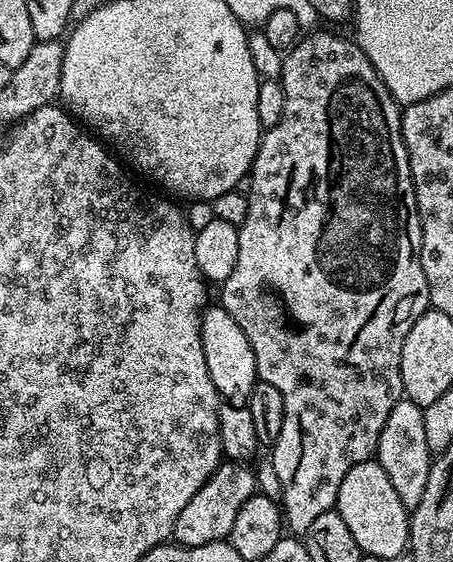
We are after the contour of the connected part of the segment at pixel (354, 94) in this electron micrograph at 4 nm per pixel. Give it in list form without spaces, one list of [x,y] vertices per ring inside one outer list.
[[[308,31],[300,39],[299,43],[283,56],[283,72],[281,75],[281,83],[283,82],[283,117],[268,132],[266,129],[259,141],[259,149],[255,155],[254,162],[251,164],[249,173],[251,189],[247,192],[247,213],[243,216],[243,222],[241,221],[238,225],[240,242],[238,243],[237,264],[233,267],[233,272],[229,275],[229,278],[225,278],[221,283],[221,290],[223,290],[221,306],[229,314],[233,314],[233,322],[237,322],[237,326],[241,326],[241,330],[245,330],[245,338],[249,338],[249,346],[253,346],[253,358],[257,358],[259,380],[264,380],[269,382],[269,386],[274,386],[281,393],[281,402],[285,402],[285,422],[281,422],[281,434],[277,434],[277,442],[270,449],[270,452],[271,464],[275,467],[275,480],[279,483],[279,493],[277,493],[277,496],[281,501],[283,519],[286,527],[290,531],[292,528],[295,531],[292,533],[295,534],[306,534],[309,526],[313,526],[314,520],[320,514],[332,511],[335,508],[337,494],[341,490],[341,482],[345,478],[345,474],[349,474],[349,470],[353,470],[353,466],[372,459],[376,455],[379,439],[381,438],[381,430],[385,430],[385,422],[389,418],[389,413],[393,411],[393,406],[397,406],[399,400],[404,399],[403,383],[401,382],[401,346],[405,346],[405,334],[409,334],[409,330],[413,330],[413,322],[417,322],[417,318],[421,318],[421,314],[428,311],[431,303],[429,286],[425,282],[425,270],[421,270],[421,222],[419,221],[419,211],[417,210],[415,191],[411,181],[411,167],[409,166],[409,158],[407,157],[405,142],[403,141],[403,131],[401,130],[400,105],[395,103],[394,98],[389,94],[389,90],[385,86],[385,82],[381,82],[373,62],[369,62],[369,58],[359,49],[354,39],[347,37],[346,40],[345,37],[338,36],[335,32],[319,31]]]

